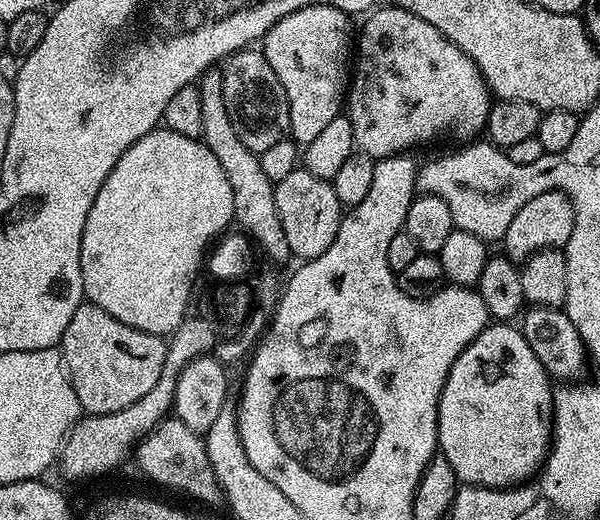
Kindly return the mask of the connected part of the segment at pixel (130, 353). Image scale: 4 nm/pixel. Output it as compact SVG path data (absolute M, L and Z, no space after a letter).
M84 302L73 314L61 341L63 367L71 379L77 402L84 413L92 416L113 414L133 406L137 398L145 398L153 390L157 378L161 378L161 366L165 366L167 340L145 330L125 326L113 314L101 310L101 306Z

